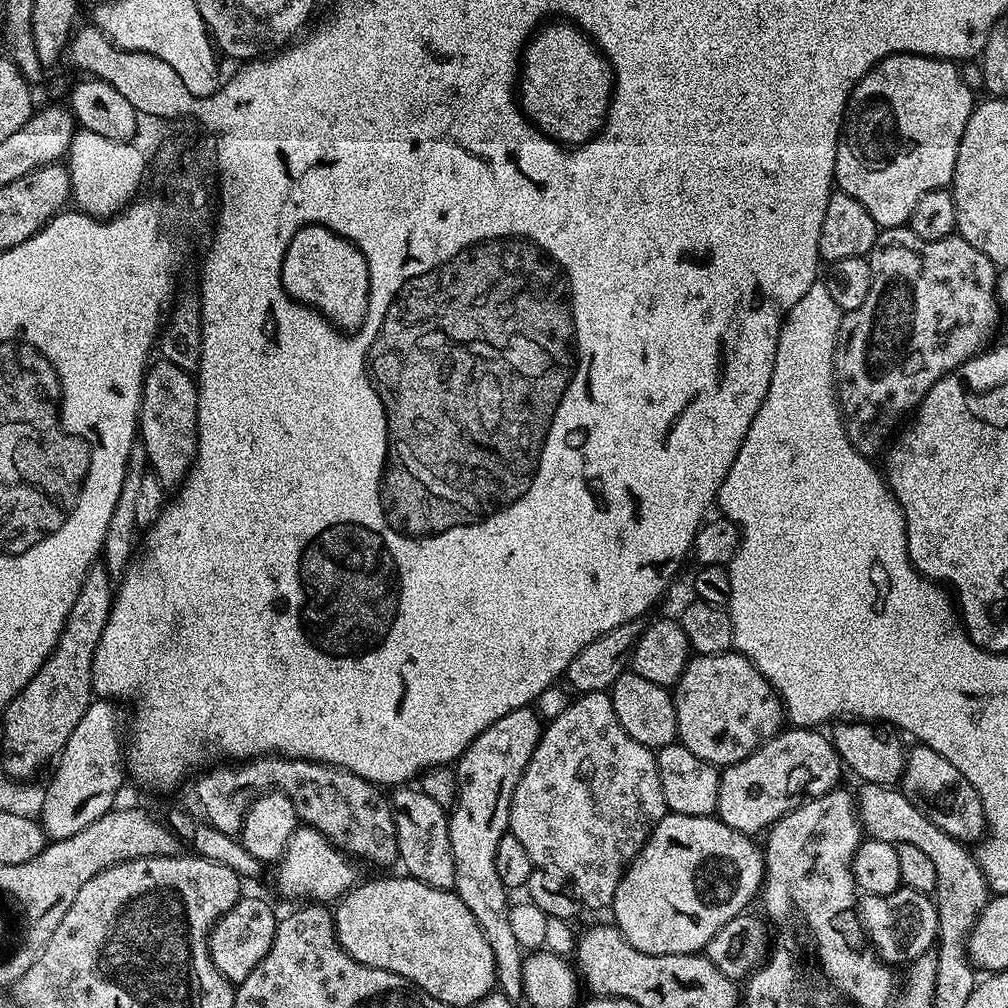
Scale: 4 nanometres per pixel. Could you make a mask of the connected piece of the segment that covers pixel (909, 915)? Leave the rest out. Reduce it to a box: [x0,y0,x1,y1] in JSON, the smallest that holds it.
[858,886,940,966]

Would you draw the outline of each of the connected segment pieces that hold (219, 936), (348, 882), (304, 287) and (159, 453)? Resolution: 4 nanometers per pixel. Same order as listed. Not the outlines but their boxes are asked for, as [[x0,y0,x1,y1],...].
[[208,895,278,986],[279,826,356,902],[280,224,369,332],[138,358,198,490]]

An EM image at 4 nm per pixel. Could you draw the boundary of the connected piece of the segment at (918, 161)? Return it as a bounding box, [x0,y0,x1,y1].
[834,52,974,229]

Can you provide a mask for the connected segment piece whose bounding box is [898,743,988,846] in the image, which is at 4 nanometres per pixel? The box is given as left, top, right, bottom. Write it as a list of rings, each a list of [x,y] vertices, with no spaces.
[[[921,743],[912,747],[916,748],[907,749],[904,774],[898,781],[906,799],[918,806],[918,810],[922,810],[922,814],[926,814],[926,818],[930,818],[930,822],[938,826],[938,830],[946,830],[950,838],[969,846],[983,840],[988,831],[988,823],[982,810],[982,798],[978,798],[978,790],[974,790],[974,786],[966,782],[958,766],[938,754],[938,750],[930,750]]]

